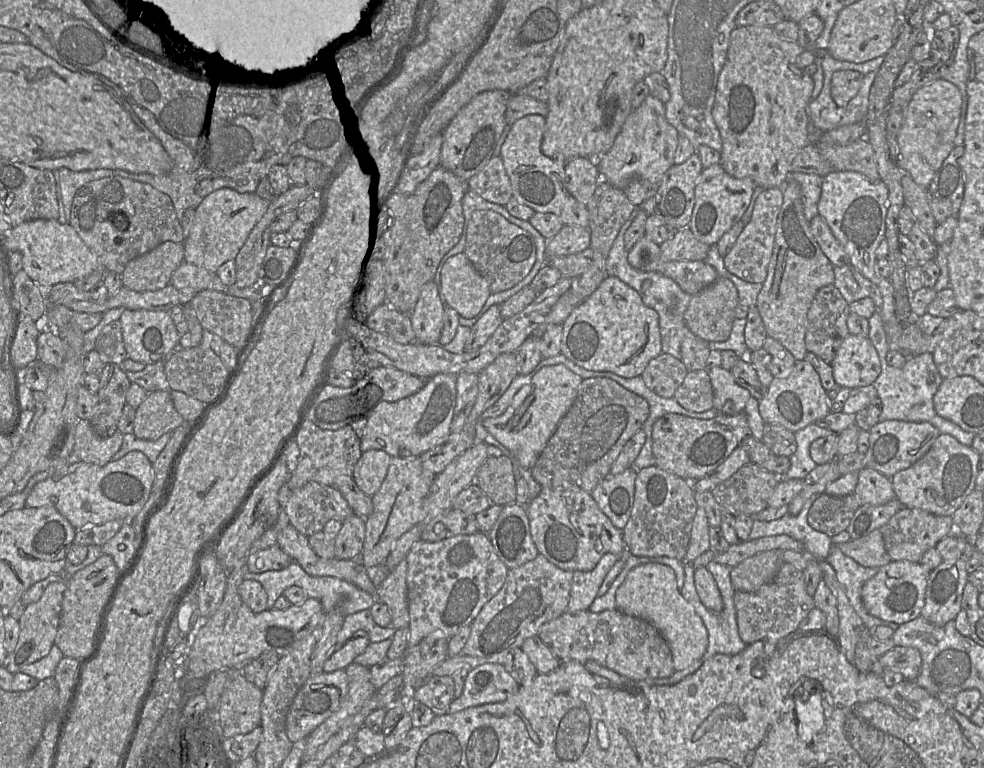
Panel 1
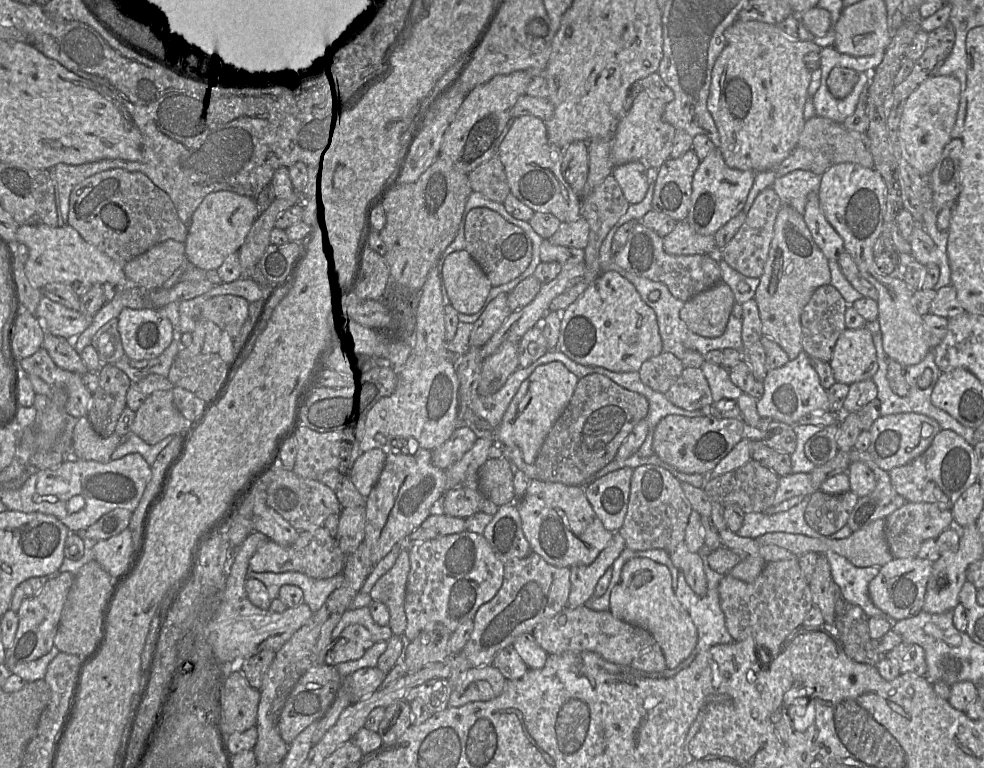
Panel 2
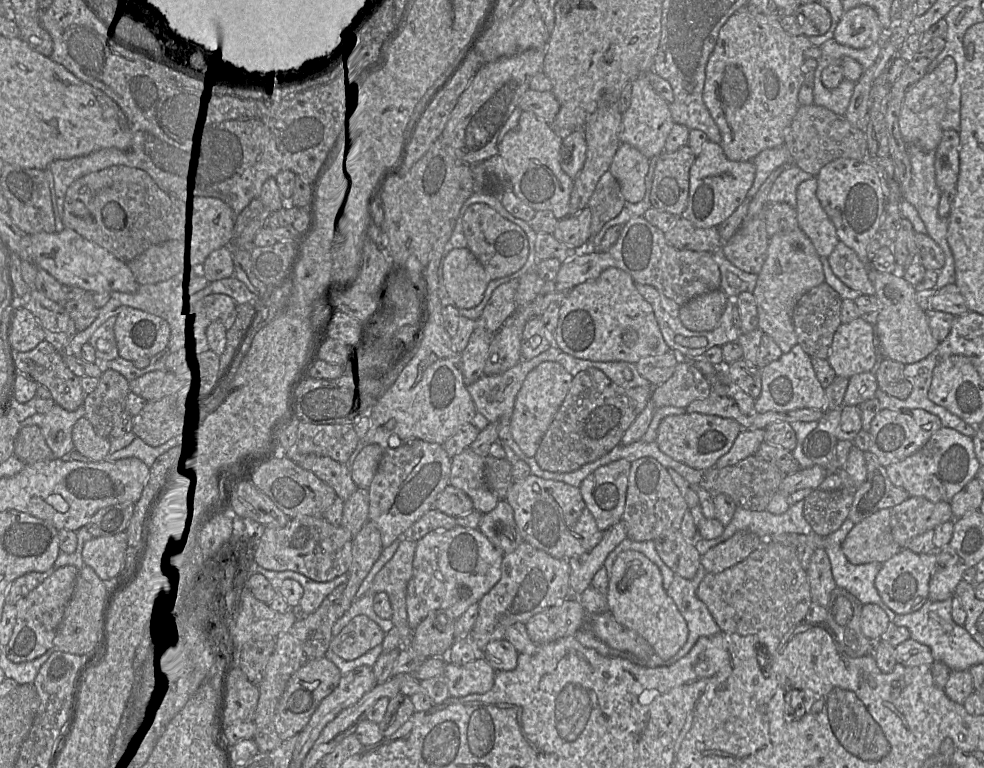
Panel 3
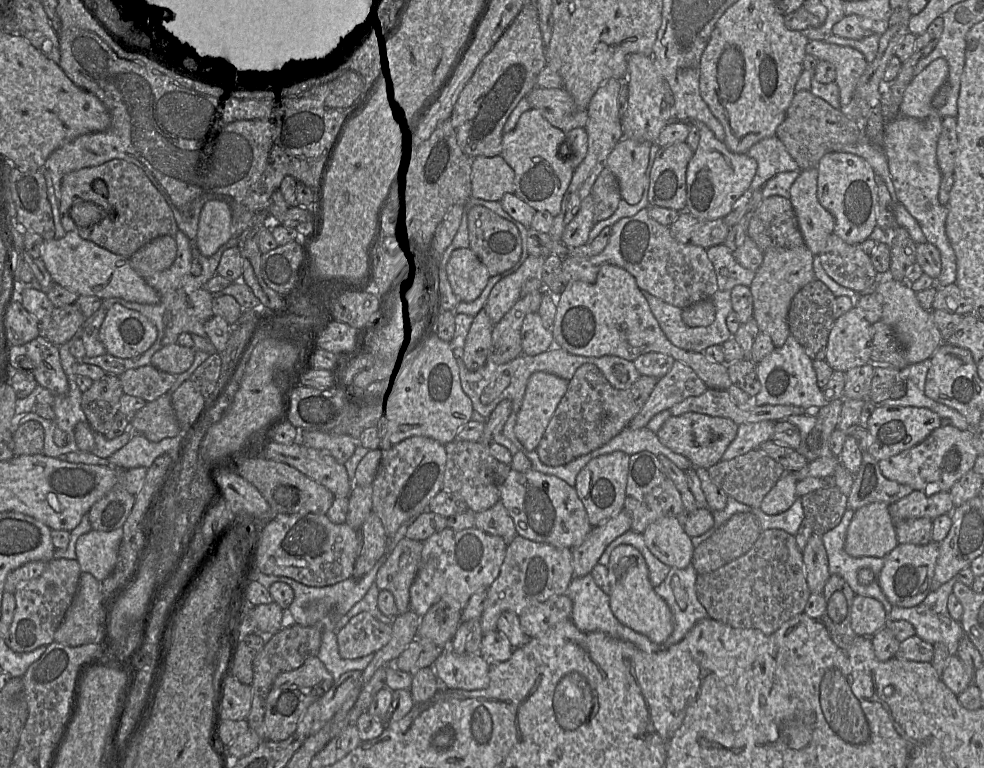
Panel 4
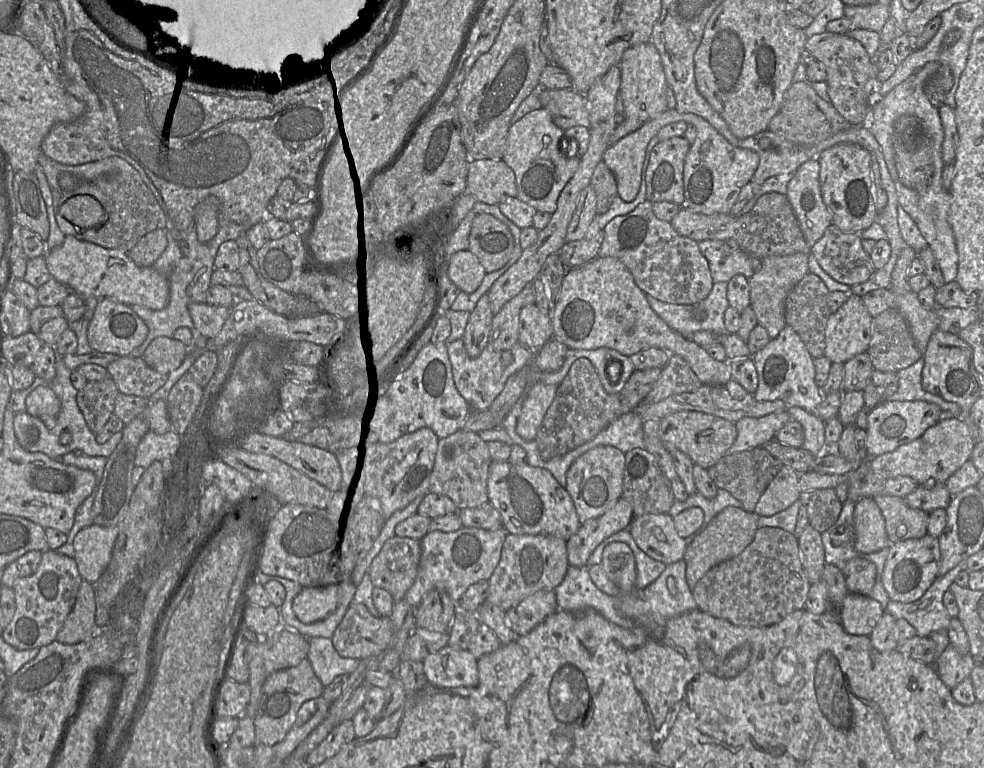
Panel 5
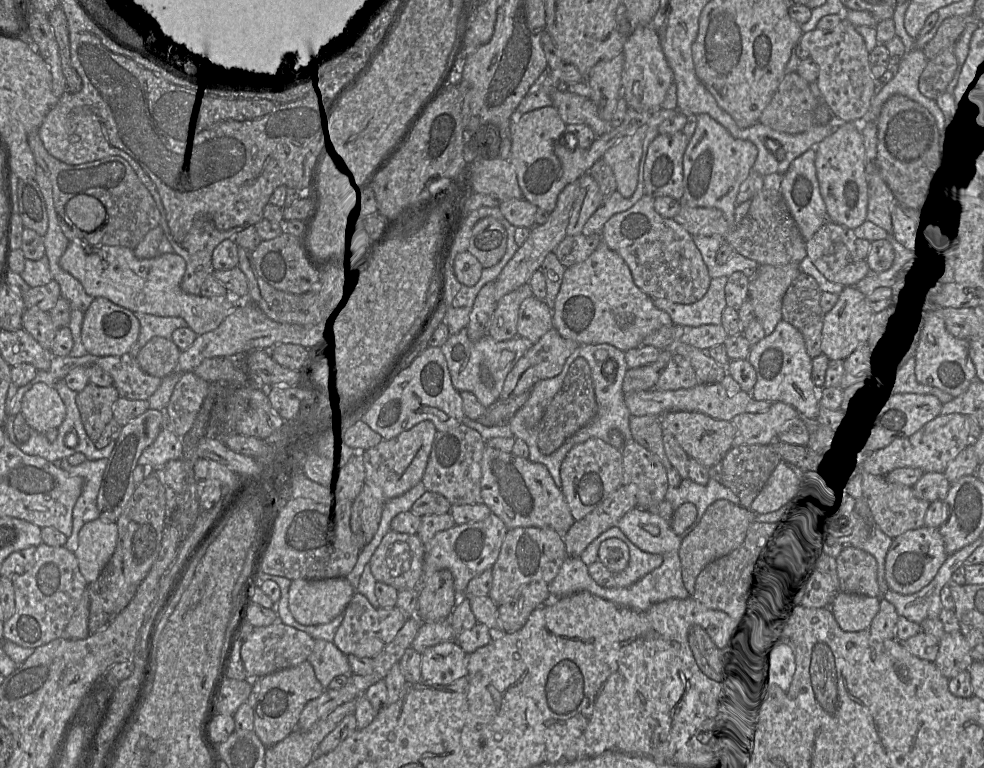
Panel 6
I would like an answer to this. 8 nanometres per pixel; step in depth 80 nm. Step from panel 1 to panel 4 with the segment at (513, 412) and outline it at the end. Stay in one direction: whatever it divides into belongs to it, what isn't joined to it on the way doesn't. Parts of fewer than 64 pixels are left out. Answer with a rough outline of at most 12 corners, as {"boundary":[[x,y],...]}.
{"boundary":[[530,376],[514,426],[537,449],[569,381]]}

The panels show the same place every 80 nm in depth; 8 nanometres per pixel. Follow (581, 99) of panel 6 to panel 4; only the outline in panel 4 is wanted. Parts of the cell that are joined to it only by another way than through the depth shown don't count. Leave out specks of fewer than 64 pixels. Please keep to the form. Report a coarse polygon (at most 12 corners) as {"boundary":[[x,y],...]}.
{"boundary":[[535,87],[527,98],[553,127],[564,133],[586,126],[563,87]]}

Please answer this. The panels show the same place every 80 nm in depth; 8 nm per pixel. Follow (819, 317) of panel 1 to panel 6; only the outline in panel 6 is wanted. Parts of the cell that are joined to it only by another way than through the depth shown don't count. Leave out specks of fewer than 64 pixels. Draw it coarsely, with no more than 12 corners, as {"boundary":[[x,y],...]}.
{"boundary":[[801,271],[782,298],[782,319],[822,353],[825,313],[816,280]]}

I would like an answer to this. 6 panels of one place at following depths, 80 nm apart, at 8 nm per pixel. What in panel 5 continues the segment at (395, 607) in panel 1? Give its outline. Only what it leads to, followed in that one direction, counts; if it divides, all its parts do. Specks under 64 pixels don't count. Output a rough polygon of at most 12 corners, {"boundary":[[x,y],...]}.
{"boundary":[[394,535],[369,567],[395,603],[416,579],[420,540]]}

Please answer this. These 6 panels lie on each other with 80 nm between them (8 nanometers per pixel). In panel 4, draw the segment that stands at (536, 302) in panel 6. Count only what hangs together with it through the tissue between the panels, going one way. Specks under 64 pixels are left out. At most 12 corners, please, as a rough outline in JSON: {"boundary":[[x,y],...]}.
{"boundary":[[538,312],[521,327],[522,352],[535,356],[554,346]]}

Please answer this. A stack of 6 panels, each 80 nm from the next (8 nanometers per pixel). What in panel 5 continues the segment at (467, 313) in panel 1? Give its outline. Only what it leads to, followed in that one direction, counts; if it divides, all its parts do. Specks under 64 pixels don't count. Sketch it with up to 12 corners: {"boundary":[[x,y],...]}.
{"boundary":[[469,250],[454,253],[448,277],[465,293],[486,272]]}

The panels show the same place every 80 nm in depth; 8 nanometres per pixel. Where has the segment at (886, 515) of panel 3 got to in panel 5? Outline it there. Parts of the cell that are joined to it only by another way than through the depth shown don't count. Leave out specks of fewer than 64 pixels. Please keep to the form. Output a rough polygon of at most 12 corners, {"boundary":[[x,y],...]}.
{"boundary":[[873,498],[855,503],[855,549],[890,547],[885,520]]}

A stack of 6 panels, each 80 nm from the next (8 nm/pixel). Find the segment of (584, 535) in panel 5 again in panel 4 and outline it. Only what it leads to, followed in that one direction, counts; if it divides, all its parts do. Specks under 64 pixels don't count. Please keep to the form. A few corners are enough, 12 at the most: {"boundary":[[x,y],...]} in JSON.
{"boundary":[[622,510],[571,549],[573,577],[590,574],[606,547],[631,529]]}

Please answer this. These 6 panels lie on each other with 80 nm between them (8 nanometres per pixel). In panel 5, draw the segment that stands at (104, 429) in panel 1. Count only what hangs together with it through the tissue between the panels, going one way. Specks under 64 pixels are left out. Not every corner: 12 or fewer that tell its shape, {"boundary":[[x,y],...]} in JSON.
{"boundary":[[111,377],[87,382],[76,401],[89,429],[99,433],[119,393]]}

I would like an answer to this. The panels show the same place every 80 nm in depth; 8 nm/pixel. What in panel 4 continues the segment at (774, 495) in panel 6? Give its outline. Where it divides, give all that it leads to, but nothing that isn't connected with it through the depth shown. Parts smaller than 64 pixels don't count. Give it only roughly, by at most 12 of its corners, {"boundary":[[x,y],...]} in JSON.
{"boundary":[[784,472],[764,497],[768,515],[787,511],[799,498],[792,472]]}

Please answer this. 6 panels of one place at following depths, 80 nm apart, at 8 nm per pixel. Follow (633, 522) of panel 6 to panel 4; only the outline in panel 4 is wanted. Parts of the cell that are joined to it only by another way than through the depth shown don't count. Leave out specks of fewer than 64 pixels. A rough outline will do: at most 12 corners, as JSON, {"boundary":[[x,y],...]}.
{"boundary":[[677,517],[657,520],[642,536],[662,563],[691,564],[695,546]]}

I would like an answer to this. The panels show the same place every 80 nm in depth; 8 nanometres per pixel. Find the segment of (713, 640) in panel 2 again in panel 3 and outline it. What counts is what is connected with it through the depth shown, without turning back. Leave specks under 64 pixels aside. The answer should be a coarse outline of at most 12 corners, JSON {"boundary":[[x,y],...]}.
{"boundary":[[674,573],[666,589],[689,631],[668,664],[685,656],[700,637],[721,632],[696,591],[705,573],[692,579]]}

